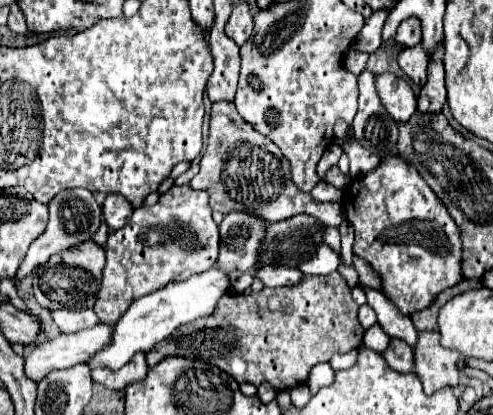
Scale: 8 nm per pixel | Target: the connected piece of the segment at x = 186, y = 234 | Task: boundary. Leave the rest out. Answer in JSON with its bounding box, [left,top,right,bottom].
[94,184,218,326]

